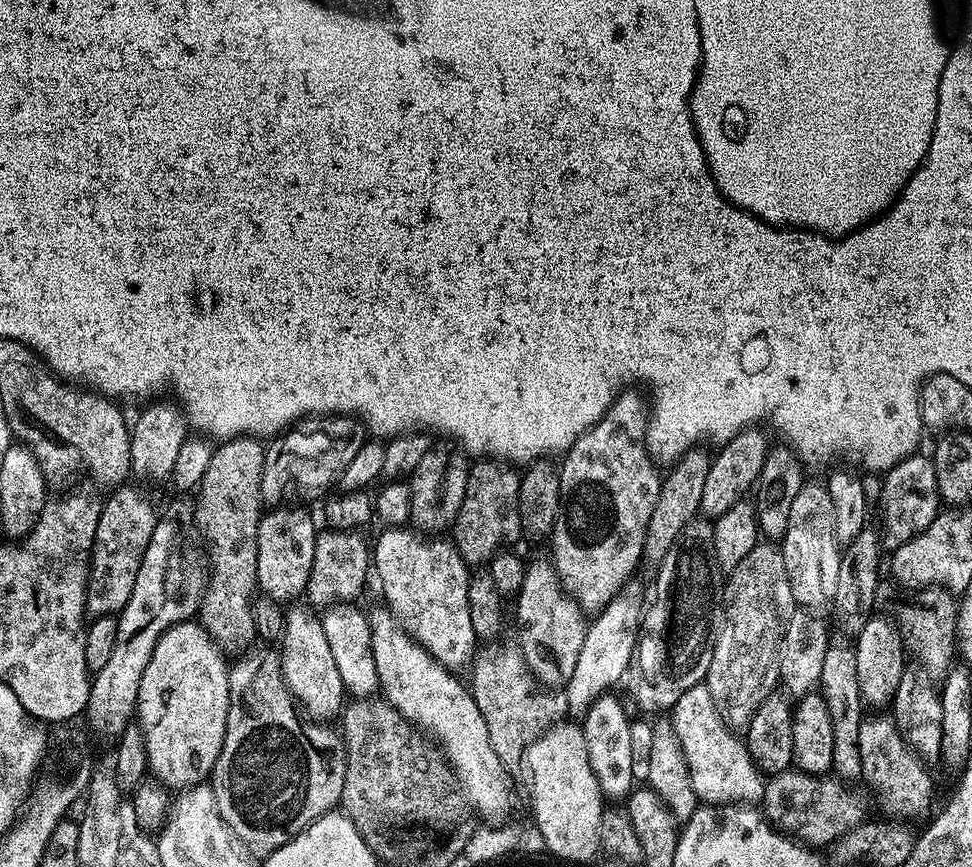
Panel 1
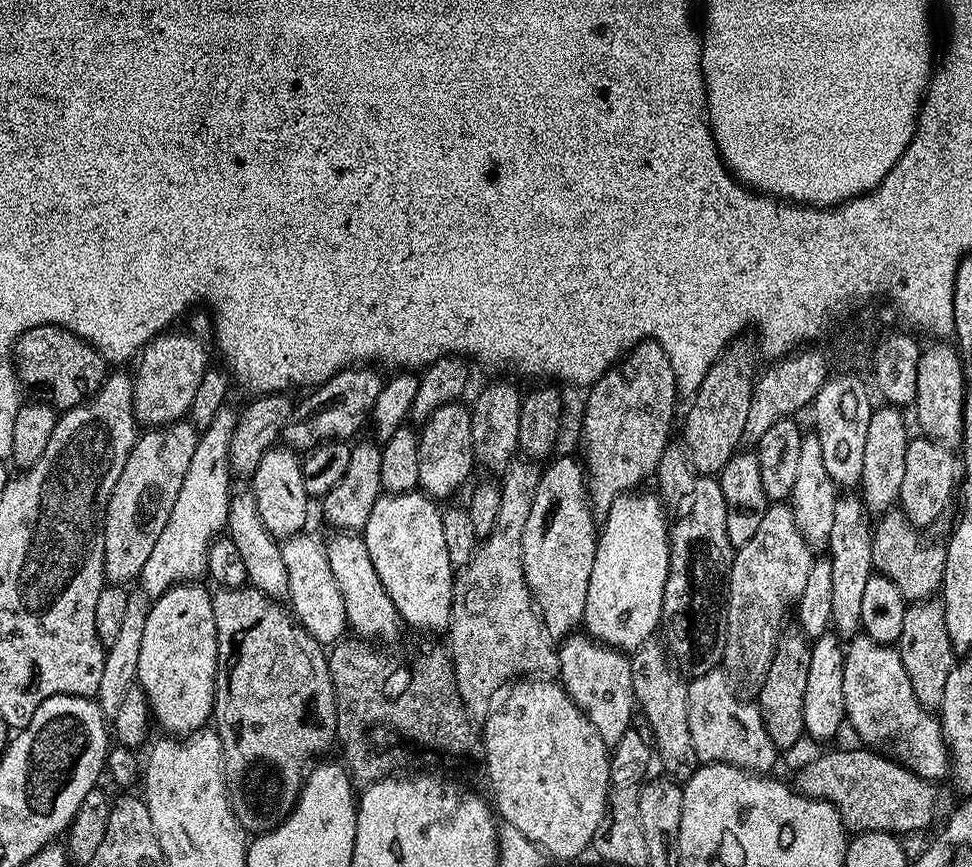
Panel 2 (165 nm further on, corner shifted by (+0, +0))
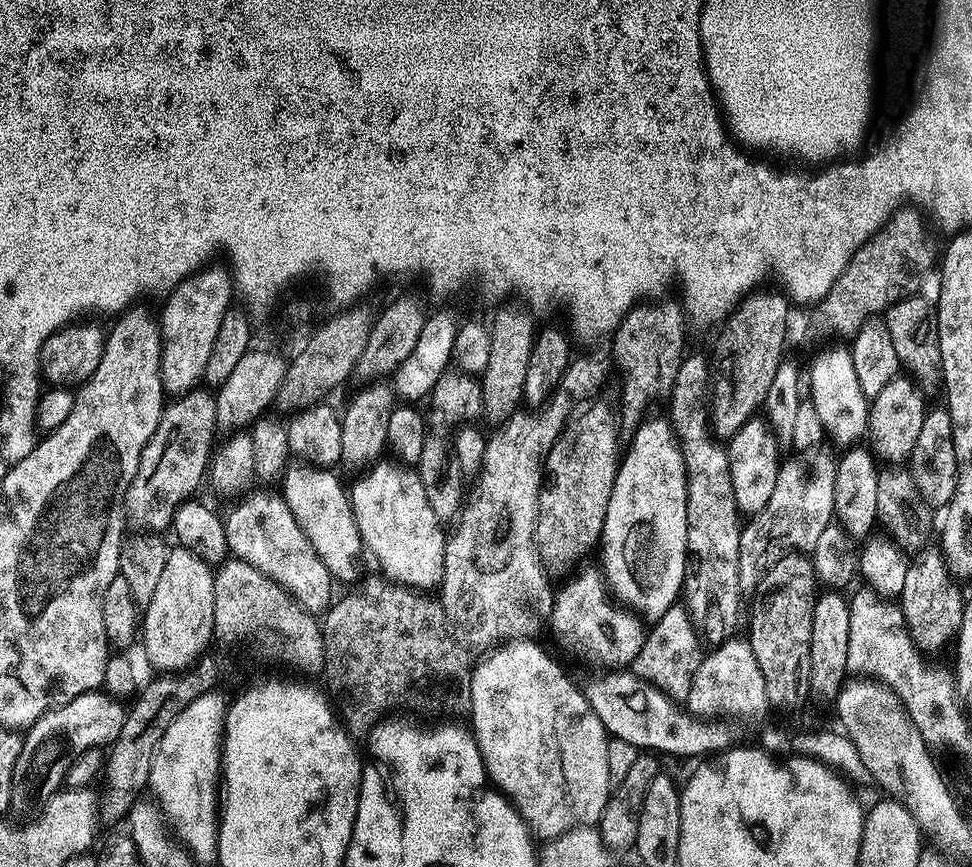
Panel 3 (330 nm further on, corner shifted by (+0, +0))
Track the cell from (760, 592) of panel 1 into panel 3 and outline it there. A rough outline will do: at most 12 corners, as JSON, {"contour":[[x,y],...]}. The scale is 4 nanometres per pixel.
{"contour":[[828,446],[781,463],[740,529],[740,591],[833,523]]}

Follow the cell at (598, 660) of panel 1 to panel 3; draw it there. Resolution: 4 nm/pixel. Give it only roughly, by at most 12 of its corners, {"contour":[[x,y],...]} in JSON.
{"contour":[[663,415],[635,425],[598,553],[654,622],[688,570],[688,479]]}

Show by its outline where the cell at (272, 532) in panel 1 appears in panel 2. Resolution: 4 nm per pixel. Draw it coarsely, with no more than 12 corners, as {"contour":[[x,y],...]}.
{"contour":[[288,446],[262,454],[250,477],[274,538],[299,536],[310,494]]}

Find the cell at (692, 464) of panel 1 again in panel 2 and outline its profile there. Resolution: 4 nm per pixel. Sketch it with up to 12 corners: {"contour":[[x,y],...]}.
{"contour":[[733,340],[691,397],[682,443],[702,473],[741,447],[757,353]]}

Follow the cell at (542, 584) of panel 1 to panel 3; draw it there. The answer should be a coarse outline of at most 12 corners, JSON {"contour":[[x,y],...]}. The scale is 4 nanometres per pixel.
{"contour":[[597,398],[560,431],[540,490],[549,569],[600,543],[620,469],[618,412]]}

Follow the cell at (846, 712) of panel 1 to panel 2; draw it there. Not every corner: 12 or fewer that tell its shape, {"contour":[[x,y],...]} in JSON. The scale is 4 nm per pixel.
{"contour":[[837,495],[826,545],[831,631],[861,631],[862,597],[874,574],[864,501]]}

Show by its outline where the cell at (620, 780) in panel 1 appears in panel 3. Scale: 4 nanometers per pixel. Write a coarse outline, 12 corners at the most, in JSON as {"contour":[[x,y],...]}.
{"contour":[[603,571],[555,589],[556,640],[580,660],[624,670],[646,624]]}

